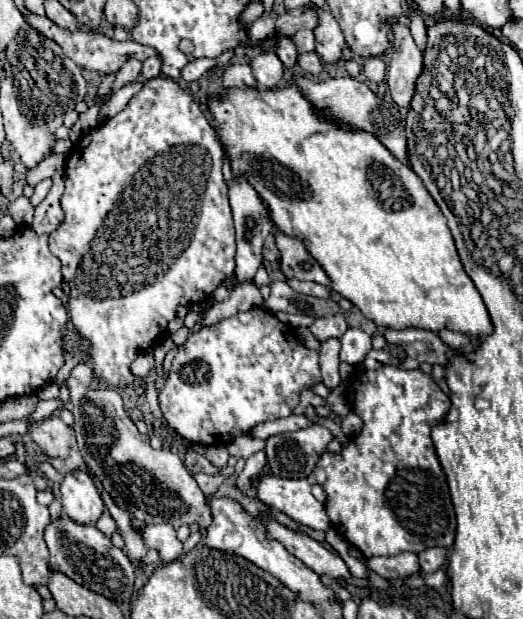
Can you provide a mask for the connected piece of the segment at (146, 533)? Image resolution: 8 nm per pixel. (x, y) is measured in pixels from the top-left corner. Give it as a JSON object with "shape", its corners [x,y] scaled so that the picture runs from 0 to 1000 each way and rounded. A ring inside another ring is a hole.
{"shape":[[[306,845],[306,848],[275,848],[272,855],[264,855],[272,874],[279,884],[298,884],[302,897],[314,910],[325,910],[340,900],[348,900],[352,887],[348,877],[337,868],[337,855],[329,848]]]}

